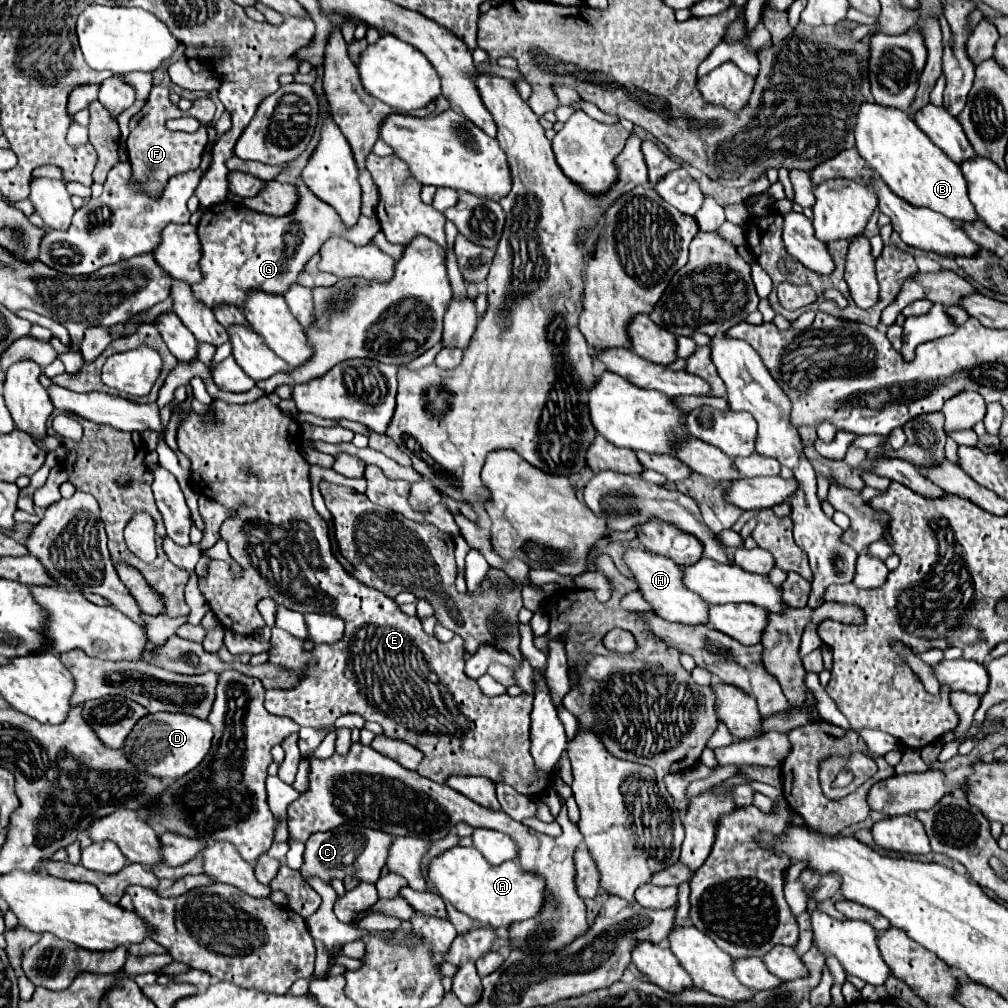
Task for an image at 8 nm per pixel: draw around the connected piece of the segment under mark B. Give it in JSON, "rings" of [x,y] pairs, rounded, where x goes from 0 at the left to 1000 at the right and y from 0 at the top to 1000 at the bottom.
{"rings":[[[855,103],[853,111],[849,115],[849,131],[847,133],[849,133],[849,147],[851,147],[853,155],[875,175],[879,185],[889,194],[893,194],[901,202],[909,202],[911,206],[923,206],[927,210],[933,210],[938,216],[948,218],[948,220],[964,222],[964,220],[972,218],[972,214],[968,212],[968,208],[960,196],[958,179],[956,179],[952,167],[944,159],[940,159],[940,155],[937,155],[937,151],[895,109],[877,107],[873,103]]]}

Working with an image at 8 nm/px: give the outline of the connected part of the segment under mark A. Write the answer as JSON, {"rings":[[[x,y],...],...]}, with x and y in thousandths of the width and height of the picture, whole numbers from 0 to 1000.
{"rings":[[[452,839],[433,853],[429,853],[425,871],[437,885],[437,889],[446,895],[458,907],[486,917],[488,921],[506,921],[506,917],[524,913],[536,905],[540,899],[540,871],[516,861],[514,855],[500,855],[488,859],[472,841]]]}

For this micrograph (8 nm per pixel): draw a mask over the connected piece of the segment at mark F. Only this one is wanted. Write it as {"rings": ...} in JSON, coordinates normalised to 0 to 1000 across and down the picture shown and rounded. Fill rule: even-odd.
{"rings":[[[153,85],[149,89],[149,97],[147,97],[145,105],[139,109],[139,113],[135,113],[129,119],[129,133],[125,139],[127,157],[129,157],[129,165],[131,165],[131,179],[137,183],[139,188],[143,188],[147,194],[155,196],[155,194],[159,194],[159,190],[163,188],[163,183],[171,175],[183,173],[187,169],[194,169],[198,165],[198,157],[200,157],[200,151],[204,147],[204,141],[206,141],[204,123],[210,121],[212,111],[214,111],[214,105],[204,95],[194,97],[192,105],[187,111],[181,111],[177,105],[173,105],[167,99],[167,87],[165,85]],[[179,115],[190,115],[190,117],[198,119],[200,125],[192,133],[169,131],[165,127],[165,119],[167,117],[179,117]]]}

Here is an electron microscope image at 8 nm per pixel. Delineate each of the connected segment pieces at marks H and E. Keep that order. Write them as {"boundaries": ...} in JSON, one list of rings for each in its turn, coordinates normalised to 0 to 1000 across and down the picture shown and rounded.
{"boundaries":[[[[627,544],[621,546],[619,558],[629,567],[629,575],[633,577],[635,587],[649,601],[649,607],[655,613],[665,615],[665,617],[685,619],[685,621],[702,619],[702,597],[696,595],[690,587],[685,587],[683,583],[679,583],[679,577],[677,577],[679,567],[671,558],[667,558],[661,552],[645,550],[643,546],[627,546]]],[[[264,393],[248,401],[224,401],[220,397],[212,397],[208,403],[212,409],[212,417],[208,419],[200,417],[190,405],[187,405],[187,415],[183,415],[177,423],[175,438],[190,458],[190,480],[198,490],[212,494],[224,504],[234,504],[244,498],[244,504],[240,504],[234,514],[224,516],[218,524],[218,532],[226,538],[226,548],[240,563],[240,571],[234,573],[226,565],[226,558],[210,556],[206,573],[198,575],[198,585],[216,617],[224,625],[252,629],[264,620],[254,603],[258,593],[272,593],[276,599],[296,607],[333,609],[343,617],[339,635],[323,641],[313,639],[308,647],[302,647],[300,643],[304,635],[299,636],[275,622],[269,624],[268,638],[272,643],[268,645],[268,657],[300,667],[302,671],[292,685],[266,685],[262,696],[264,704],[313,724],[329,724],[335,710],[351,706],[365,716],[375,716],[383,730],[401,734],[415,742],[421,748],[421,754],[413,766],[421,772],[440,778],[440,774],[448,768],[482,770],[490,776],[502,776],[520,790],[536,790],[544,782],[546,770],[544,774],[540,774],[540,770],[532,770],[532,758],[526,748],[528,690],[516,688],[508,692],[500,688],[486,692],[478,688],[474,679],[460,669],[460,645],[454,631],[437,639],[431,631],[419,625],[413,611],[403,611],[395,605],[389,593],[357,579],[339,563],[327,544],[325,520],[310,502],[308,466],[296,448],[296,419],[284,413]]]]}

